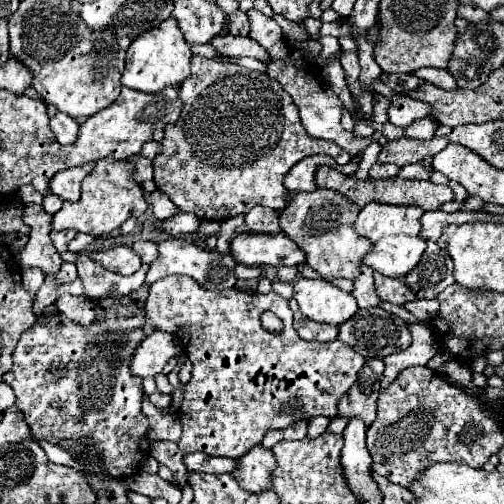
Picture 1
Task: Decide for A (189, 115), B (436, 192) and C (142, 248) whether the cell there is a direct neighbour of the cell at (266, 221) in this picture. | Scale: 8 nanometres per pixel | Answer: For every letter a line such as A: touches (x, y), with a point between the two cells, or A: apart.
A: touches (263, 206)
B: apart
C: apart

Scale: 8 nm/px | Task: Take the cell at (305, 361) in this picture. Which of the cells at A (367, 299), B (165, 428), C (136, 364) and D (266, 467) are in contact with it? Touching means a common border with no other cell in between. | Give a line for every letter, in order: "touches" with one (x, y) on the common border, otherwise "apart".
A: apart
B: touches (181, 426)
C: touches (174, 335)
D: touches (249, 450)

